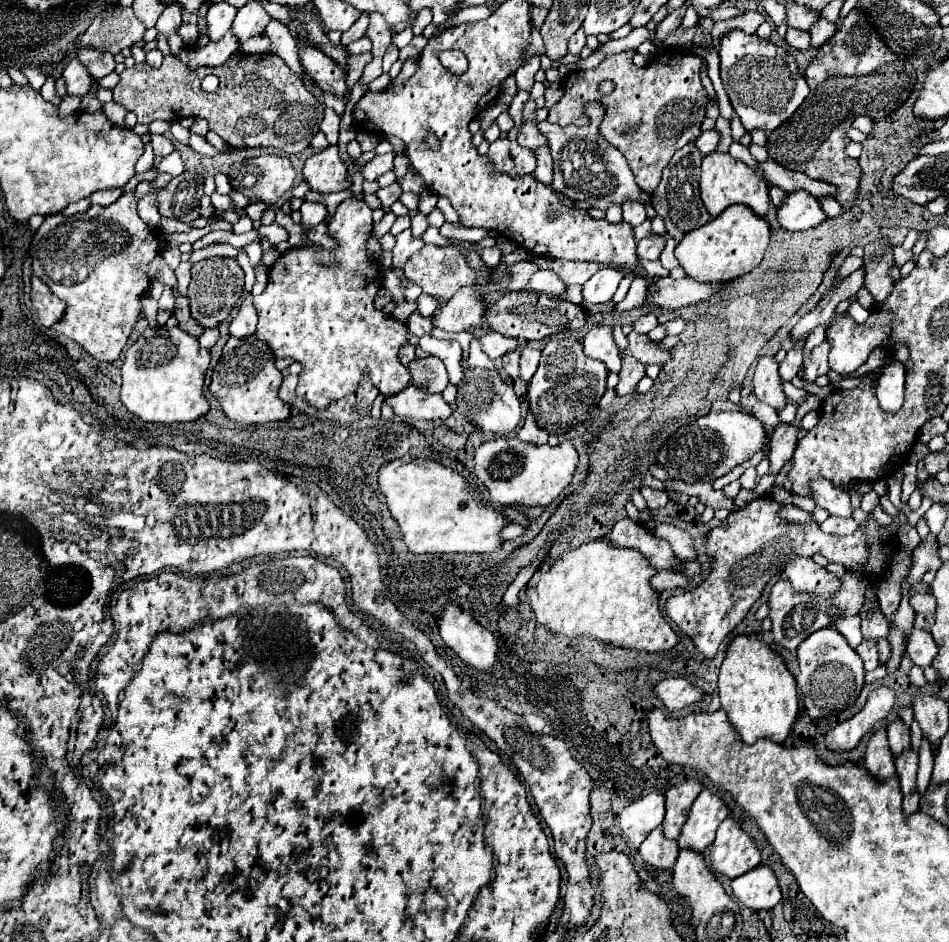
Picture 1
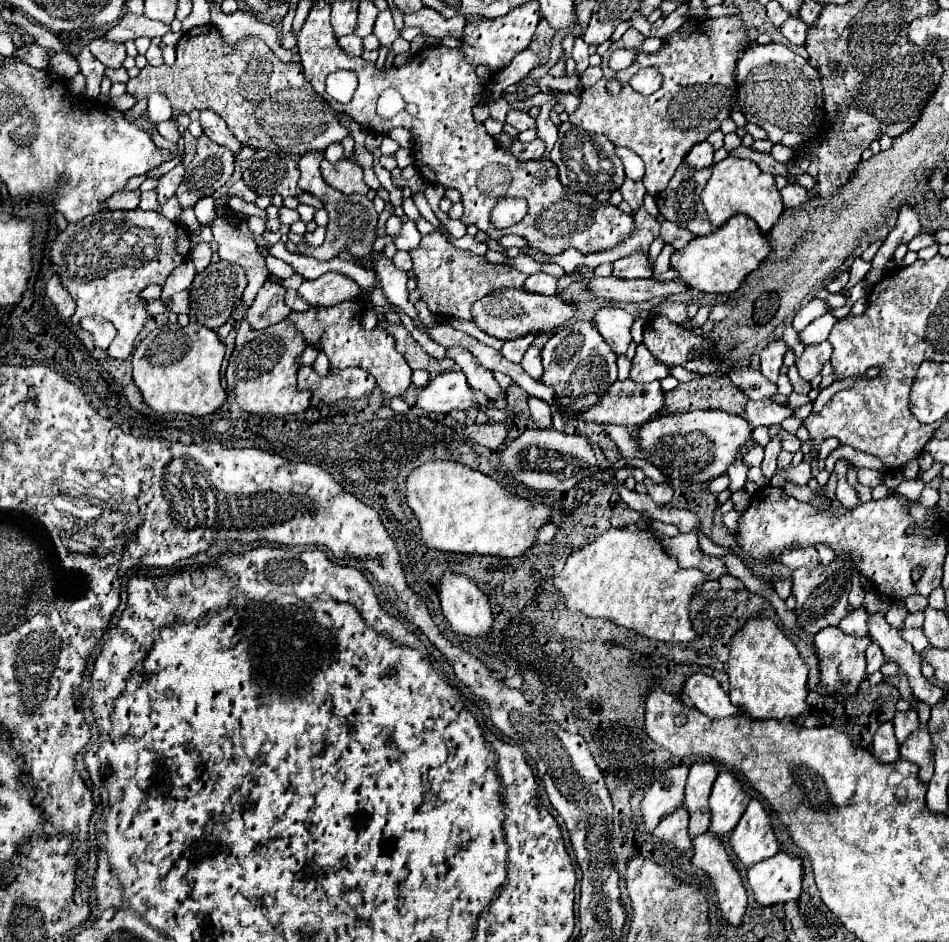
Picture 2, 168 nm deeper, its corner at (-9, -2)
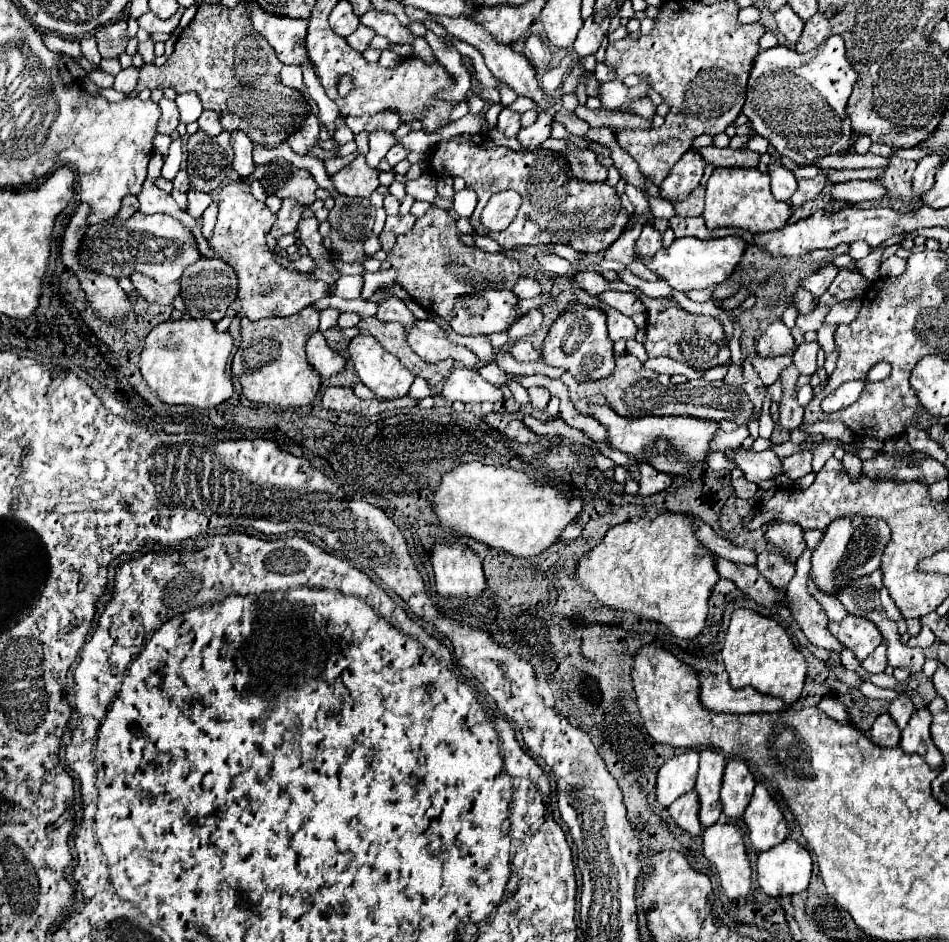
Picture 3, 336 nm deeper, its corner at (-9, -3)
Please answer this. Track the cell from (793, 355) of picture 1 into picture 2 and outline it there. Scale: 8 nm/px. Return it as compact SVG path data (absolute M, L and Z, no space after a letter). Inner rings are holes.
M828 311L826 315L814 319L804 331L800 331L802 343L808 345L808 343L822 343L822 341L826 341L830 329L834 327L834 323L838 323L838 319L832 315L832 311Z

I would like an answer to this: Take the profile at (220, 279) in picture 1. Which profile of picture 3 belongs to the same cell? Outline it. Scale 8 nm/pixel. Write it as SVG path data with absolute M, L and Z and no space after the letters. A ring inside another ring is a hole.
M200 258L196 264L188 266L180 278L182 284L182 300L186 304L186 310L192 318L208 318L212 322L220 322L228 310L228 306L238 296L238 276L236 272L224 264L220 258Z

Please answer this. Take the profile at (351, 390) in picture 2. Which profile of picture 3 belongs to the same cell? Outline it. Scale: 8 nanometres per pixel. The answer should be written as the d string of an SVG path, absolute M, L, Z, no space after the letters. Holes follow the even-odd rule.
M316 332L316 334L310 336L310 340L306 344L306 356L308 356L308 364L314 368L314 372L322 380L332 378L332 376L344 372L344 368L346 368L344 356L330 350L322 332Z

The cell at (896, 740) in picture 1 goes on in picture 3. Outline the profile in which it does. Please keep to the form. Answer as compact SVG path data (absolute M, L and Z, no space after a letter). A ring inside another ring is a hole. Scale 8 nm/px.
M906 694L898 696L896 700L892 700L892 702L890 702L890 708L888 708L890 716L894 718L894 722L898 724L898 728L900 728L900 730L904 730L904 728L906 728L906 724L908 724L908 720L912 718L914 710L916 710L916 708L914 708L912 700L910 700Z

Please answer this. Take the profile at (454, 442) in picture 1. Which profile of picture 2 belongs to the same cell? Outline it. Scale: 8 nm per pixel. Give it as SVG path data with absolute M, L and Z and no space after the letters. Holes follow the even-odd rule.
M482 423L482 425L466 427L466 435L474 443L490 447L490 449L498 449L506 441L508 431L510 431L510 427L504 423Z

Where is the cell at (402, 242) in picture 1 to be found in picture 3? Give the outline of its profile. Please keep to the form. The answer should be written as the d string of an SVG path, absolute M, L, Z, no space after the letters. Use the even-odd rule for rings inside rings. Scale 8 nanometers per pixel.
M408 214L408 216L388 216L388 218L386 218L384 232L392 232L392 234L396 234L396 236L406 234L406 232L410 232L410 228L414 226L414 222L416 222L416 218L414 218L412 214Z

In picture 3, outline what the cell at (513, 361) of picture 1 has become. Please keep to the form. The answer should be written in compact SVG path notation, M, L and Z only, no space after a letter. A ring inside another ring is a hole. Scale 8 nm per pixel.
M530 310L528 314L524 314L516 324L510 326L508 330L508 338L510 338L510 344L514 340L522 340L522 338L528 338L532 336L542 324L542 312L540 310Z

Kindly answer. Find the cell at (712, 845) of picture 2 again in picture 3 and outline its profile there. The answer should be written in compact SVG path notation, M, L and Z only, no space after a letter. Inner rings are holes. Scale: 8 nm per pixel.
M716 822L702 834L704 858L718 870L720 884L728 900L738 900L750 892L750 862L746 856L742 830L728 822Z

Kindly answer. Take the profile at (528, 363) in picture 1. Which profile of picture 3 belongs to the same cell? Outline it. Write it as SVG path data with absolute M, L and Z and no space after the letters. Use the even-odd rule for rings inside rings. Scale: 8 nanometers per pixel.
M518 340L510 346L510 354L518 360L518 362L536 362L540 358L540 352L534 350L534 346L530 344L530 340Z

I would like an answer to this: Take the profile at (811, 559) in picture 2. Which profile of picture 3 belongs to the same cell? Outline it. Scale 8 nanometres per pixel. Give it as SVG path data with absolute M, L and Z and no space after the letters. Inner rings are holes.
M768 524L766 538L790 560L796 562L806 550L802 528L798 524Z

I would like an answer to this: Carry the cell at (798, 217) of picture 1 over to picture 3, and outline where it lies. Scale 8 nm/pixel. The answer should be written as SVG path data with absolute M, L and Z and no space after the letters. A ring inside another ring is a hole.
M774 160L768 168L770 168L770 178L772 178L772 194L782 200L782 202L788 202L790 196L796 192L798 184L796 184L796 178L790 170L786 170L784 166L778 164L780 160Z

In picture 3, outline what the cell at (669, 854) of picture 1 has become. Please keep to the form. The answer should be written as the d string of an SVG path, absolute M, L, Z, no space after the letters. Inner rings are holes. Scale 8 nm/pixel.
M694 790L686 792L684 796L680 796L668 806L668 814L672 816L672 820L694 838L702 834L702 826L698 820L698 806L700 804L698 804L698 796Z

